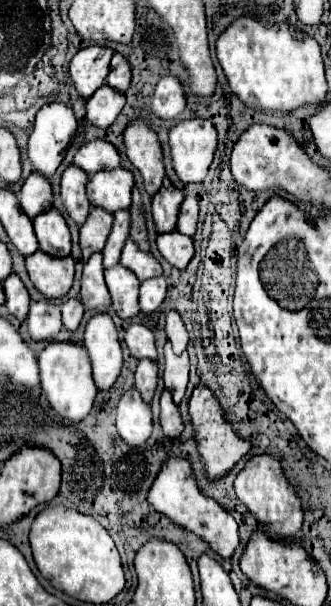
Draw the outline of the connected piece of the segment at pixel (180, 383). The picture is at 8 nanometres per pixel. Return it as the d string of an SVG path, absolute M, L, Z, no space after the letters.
M166 342L164 346L164 386L166 390L172 392L172 398L176 404L180 404L184 392L186 392L186 384L188 384L188 352L182 352L180 356L176 356L172 352L170 342Z

